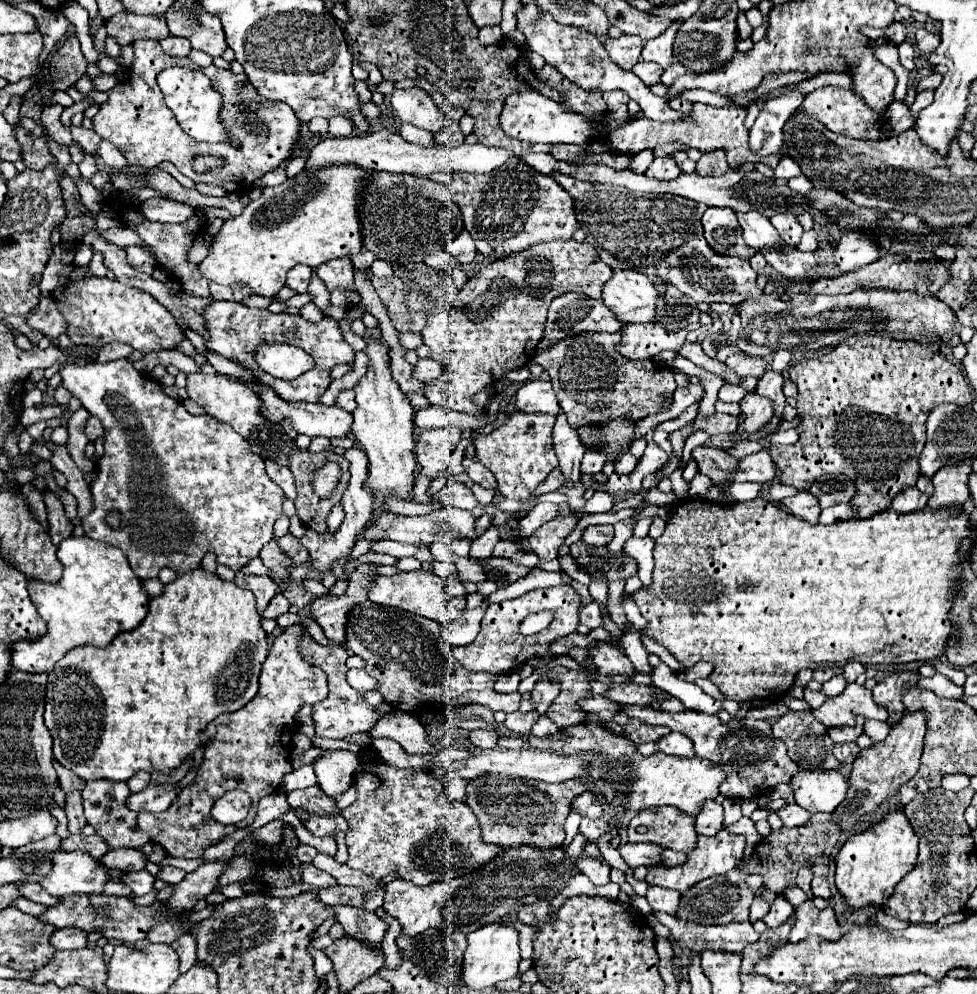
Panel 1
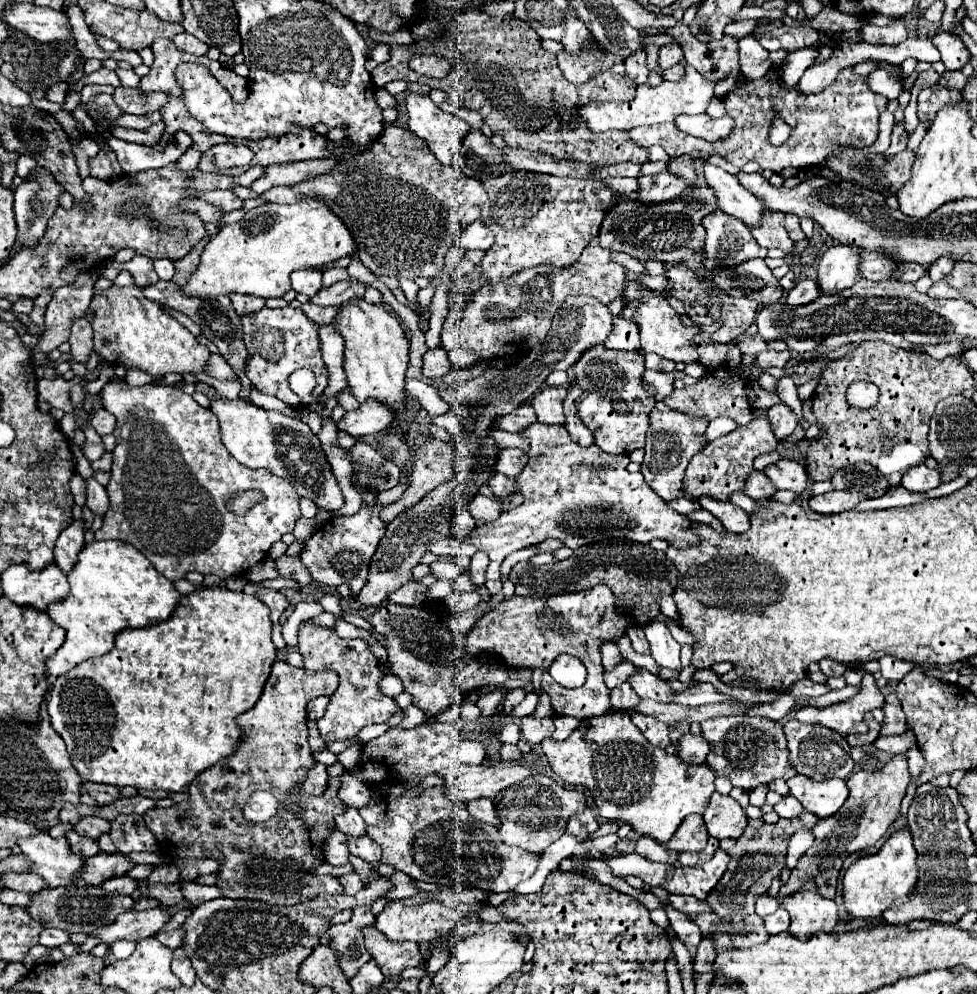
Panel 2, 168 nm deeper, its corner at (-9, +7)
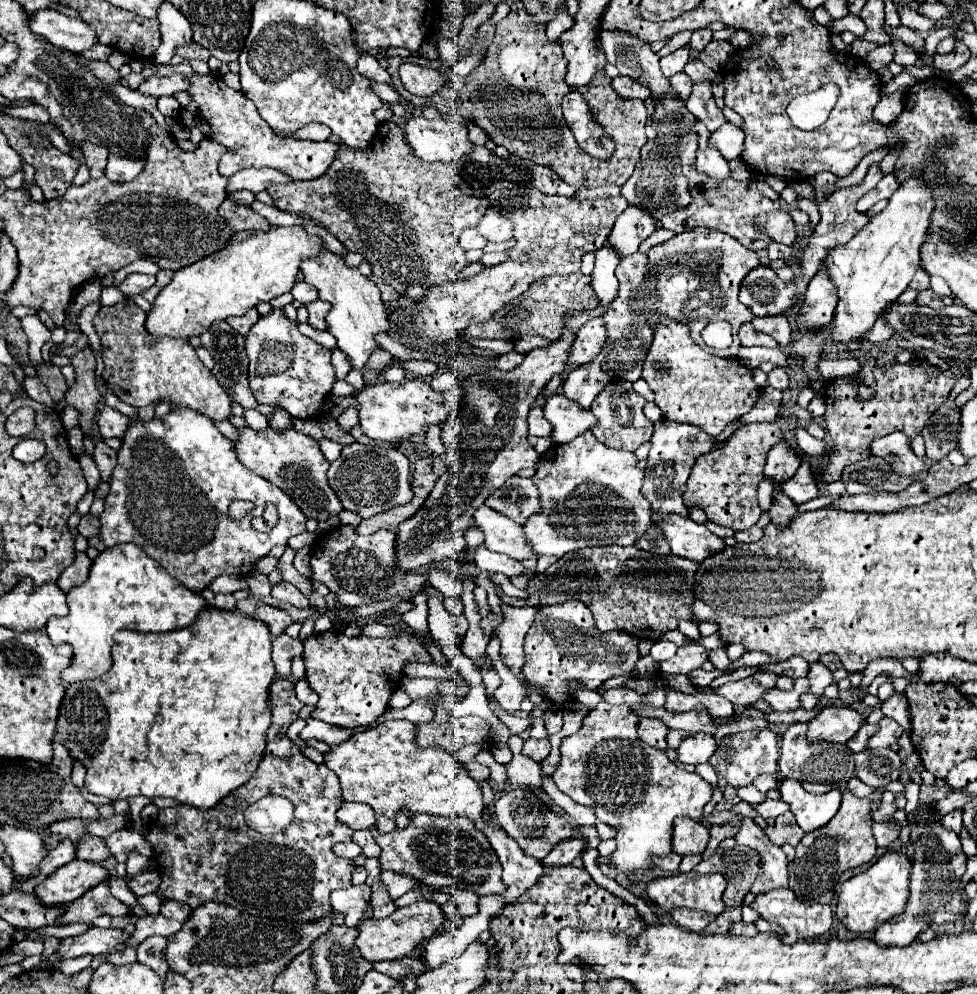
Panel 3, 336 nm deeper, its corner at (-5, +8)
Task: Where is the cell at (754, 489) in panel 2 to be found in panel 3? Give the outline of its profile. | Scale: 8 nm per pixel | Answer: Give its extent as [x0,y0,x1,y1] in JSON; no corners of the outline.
[769,492,797,526]

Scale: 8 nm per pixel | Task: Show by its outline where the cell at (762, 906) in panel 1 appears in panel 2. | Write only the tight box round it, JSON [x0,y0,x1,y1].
[775,753,911,905]

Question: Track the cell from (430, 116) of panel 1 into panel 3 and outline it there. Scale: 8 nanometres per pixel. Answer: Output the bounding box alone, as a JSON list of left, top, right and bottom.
[405,118,473,162]

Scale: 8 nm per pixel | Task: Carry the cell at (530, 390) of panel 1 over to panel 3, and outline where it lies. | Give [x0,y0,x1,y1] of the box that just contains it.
[545,394,597,444]

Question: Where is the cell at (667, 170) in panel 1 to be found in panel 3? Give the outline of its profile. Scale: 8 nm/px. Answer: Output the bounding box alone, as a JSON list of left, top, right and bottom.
[609,208,655,256]

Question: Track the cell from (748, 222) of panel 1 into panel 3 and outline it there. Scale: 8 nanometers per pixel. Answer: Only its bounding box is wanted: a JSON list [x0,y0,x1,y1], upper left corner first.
[697,148,731,180]

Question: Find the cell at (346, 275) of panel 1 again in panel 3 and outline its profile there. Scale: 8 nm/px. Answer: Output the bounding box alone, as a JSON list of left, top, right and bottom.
[309,300,329,330]

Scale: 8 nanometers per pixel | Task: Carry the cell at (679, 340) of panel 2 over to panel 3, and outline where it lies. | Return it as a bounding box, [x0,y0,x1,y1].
[641,318,761,436]

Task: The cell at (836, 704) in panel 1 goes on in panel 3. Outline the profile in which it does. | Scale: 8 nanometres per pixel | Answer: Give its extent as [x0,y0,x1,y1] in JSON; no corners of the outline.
[807,706,863,744]

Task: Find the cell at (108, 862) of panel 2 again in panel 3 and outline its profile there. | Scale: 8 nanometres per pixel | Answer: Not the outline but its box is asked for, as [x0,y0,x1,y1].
[35,860,107,906]

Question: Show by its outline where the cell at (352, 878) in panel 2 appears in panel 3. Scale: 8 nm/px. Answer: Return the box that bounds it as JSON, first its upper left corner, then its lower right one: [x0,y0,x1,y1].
[331,884,371,926]

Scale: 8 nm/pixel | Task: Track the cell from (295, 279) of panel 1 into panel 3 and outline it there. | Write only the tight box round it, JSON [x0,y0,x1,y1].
[291,282,317,306]

